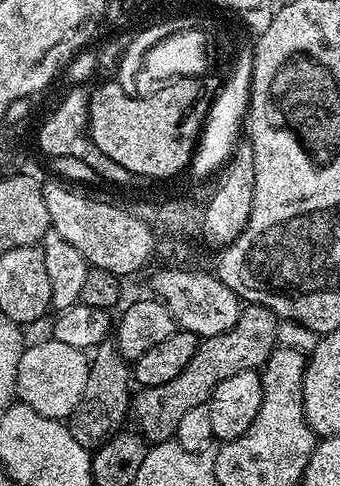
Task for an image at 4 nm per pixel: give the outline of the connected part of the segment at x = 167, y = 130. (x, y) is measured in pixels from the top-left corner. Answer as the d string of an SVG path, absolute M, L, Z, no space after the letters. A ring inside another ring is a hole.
M179 76L163 83L147 96L130 95L117 82L102 84L98 89L95 87L90 94L90 137L101 152L112 158L112 162L120 162L124 170L132 170L132 174L139 178L151 176L154 180L162 180L177 172L185 173L194 159L198 138L202 135L206 115L210 113L210 106L216 95L215 89L210 89L205 82L205 79L196 76Z

